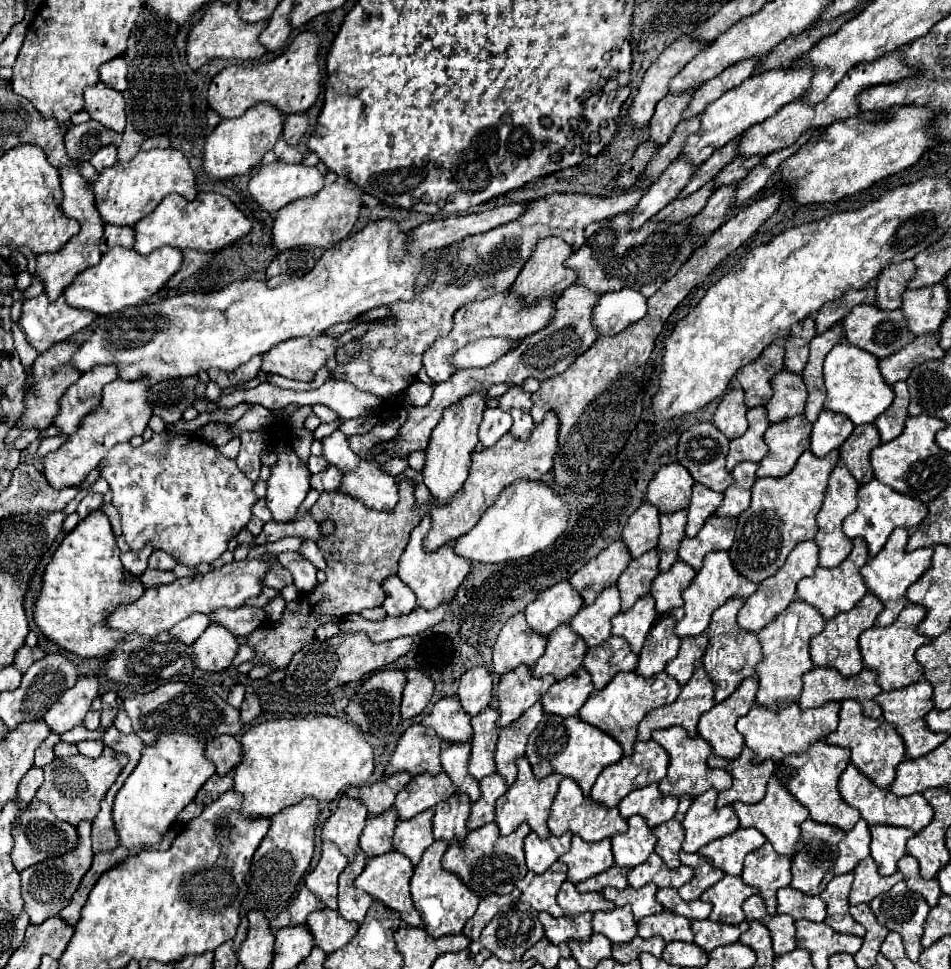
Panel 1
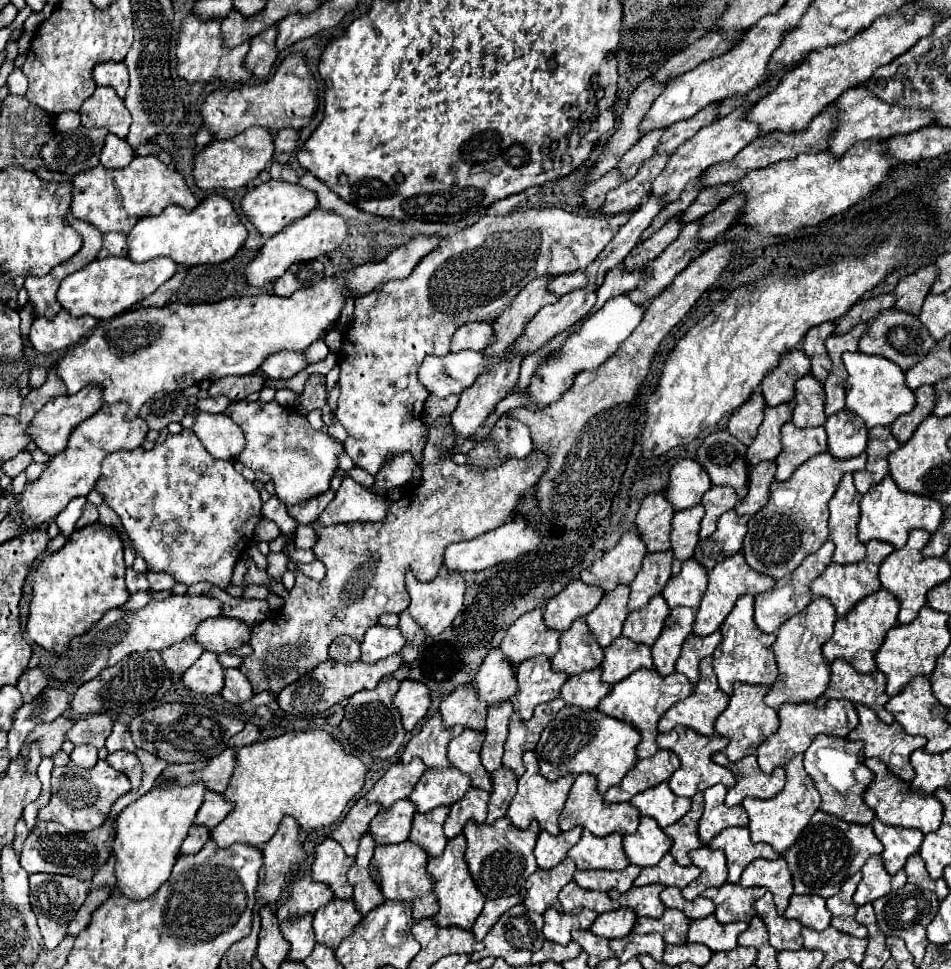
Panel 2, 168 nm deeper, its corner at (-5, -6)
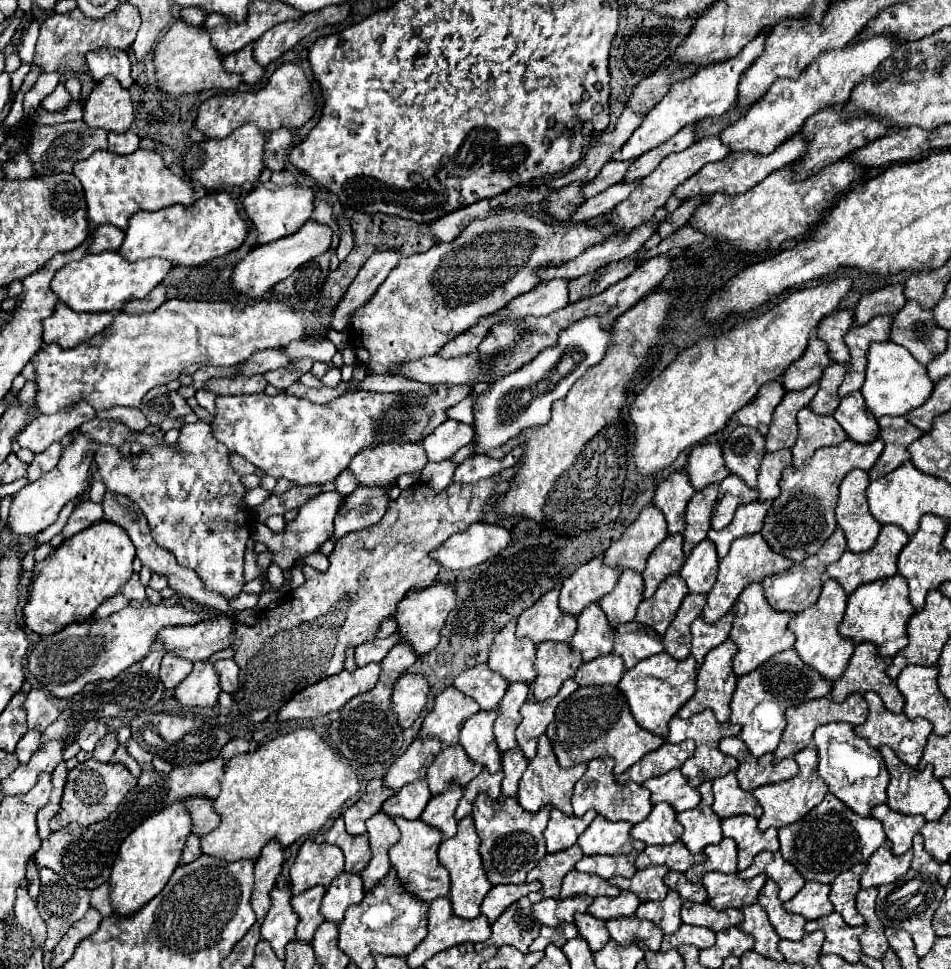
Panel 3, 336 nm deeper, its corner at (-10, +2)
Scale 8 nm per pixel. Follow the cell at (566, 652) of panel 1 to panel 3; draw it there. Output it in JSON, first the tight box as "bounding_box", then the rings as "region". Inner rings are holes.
{"bounding_box":[570,602,614,662],"region":[[[596,602],[586,606],[580,612],[578,630],[576,630],[576,636],[570,640],[570,646],[582,652],[584,662],[612,652],[614,628],[608,624],[606,614]]]}

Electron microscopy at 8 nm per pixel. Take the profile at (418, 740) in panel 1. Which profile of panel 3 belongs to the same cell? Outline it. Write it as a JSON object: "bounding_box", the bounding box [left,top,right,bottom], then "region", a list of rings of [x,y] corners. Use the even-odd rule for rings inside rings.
{"bounding_box":[420,686,480,746],"region":[[[448,686],[436,696],[432,712],[422,722],[420,736],[438,736],[442,744],[454,746],[458,744],[462,724],[478,710],[480,706],[476,700],[468,698],[454,686]]]}

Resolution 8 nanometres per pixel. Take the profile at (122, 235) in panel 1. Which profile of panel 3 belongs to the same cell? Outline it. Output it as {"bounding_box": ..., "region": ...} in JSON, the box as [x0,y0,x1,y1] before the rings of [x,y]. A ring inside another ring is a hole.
{"bounding_box":[88,224,124,254],"region":[[[110,224],[98,226],[92,230],[92,242],[88,246],[88,252],[90,254],[98,254],[104,250],[116,252],[122,246],[122,240],[124,240],[124,232],[120,228],[114,228]]]}

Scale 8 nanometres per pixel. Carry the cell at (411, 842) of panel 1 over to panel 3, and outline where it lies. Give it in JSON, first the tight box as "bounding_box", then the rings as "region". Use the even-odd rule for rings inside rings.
{"bounding_box":[420,782,462,838],"region":[[[454,782],[442,794],[436,794],[436,796],[430,798],[430,802],[428,802],[426,810],[422,812],[420,820],[430,824],[430,826],[440,828],[444,838],[452,838],[452,834],[456,834],[454,810],[456,810],[460,798],[462,798],[462,788]]]}

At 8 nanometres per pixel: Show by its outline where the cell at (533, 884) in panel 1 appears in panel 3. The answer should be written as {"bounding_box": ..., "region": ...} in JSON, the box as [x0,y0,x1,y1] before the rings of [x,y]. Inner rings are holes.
{"bounding_box":[528,844,582,902],"region":[[[578,844],[554,852],[554,854],[546,854],[536,866],[534,870],[528,872],[528,880],[538,880],[542,882],[542,890],[534,892],[528,896],[530,902],[540,902],[544,898],[560,898],[560,886],[562,886],[562,878],[574,868],[574,864],[582,858],[582,850]]]}

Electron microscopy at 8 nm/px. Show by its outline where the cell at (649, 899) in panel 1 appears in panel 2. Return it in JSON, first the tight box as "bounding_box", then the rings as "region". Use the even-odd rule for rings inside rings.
{"bounding_box":[623,884,665,918],"region":[[[649,884],[643,888],[631,888],[629,892],[623,894],[625,904],[635,910],[635,914],[649,916],[649,918],[661,918],[665,912],[663,902],[659,900],[659,894],[665,886],[663,884]]]}

